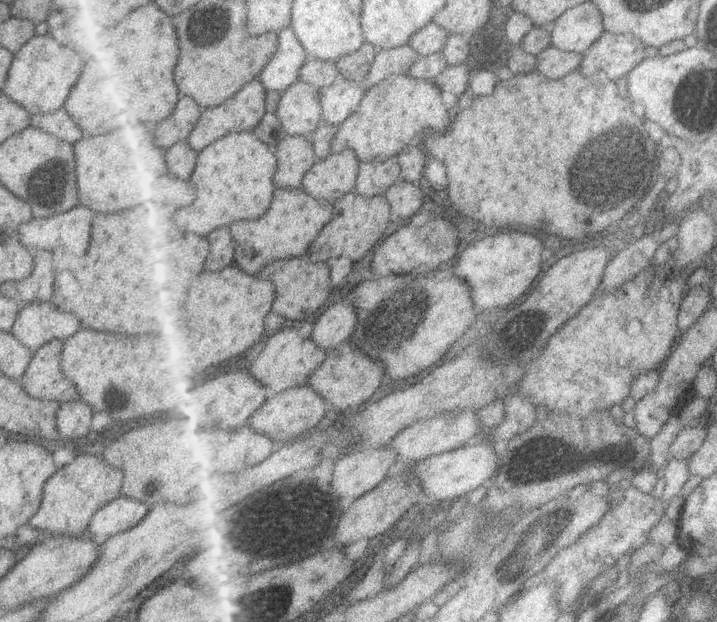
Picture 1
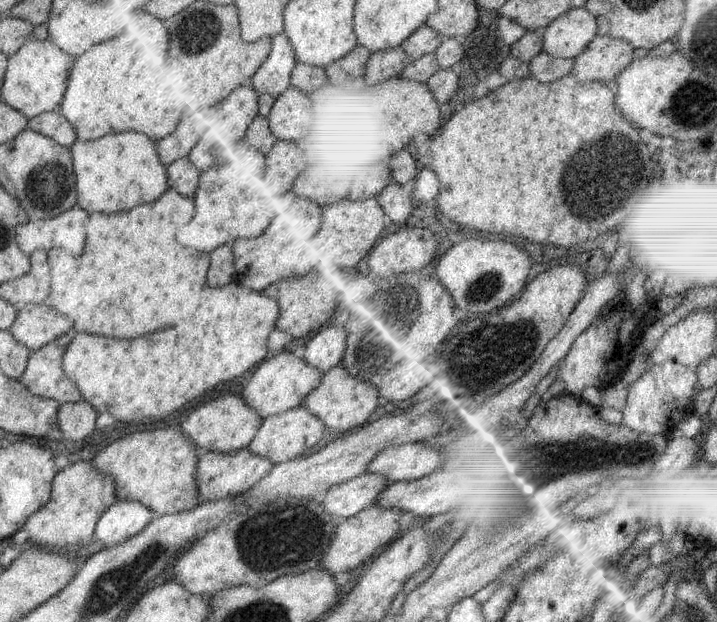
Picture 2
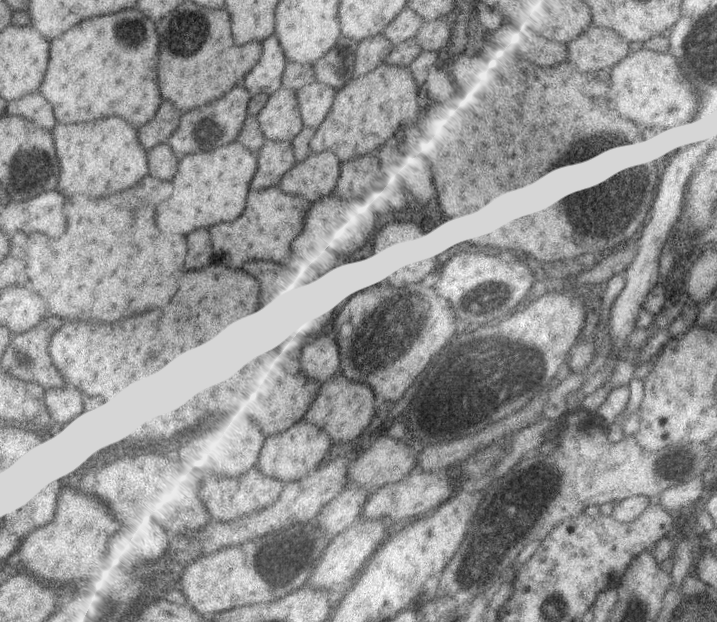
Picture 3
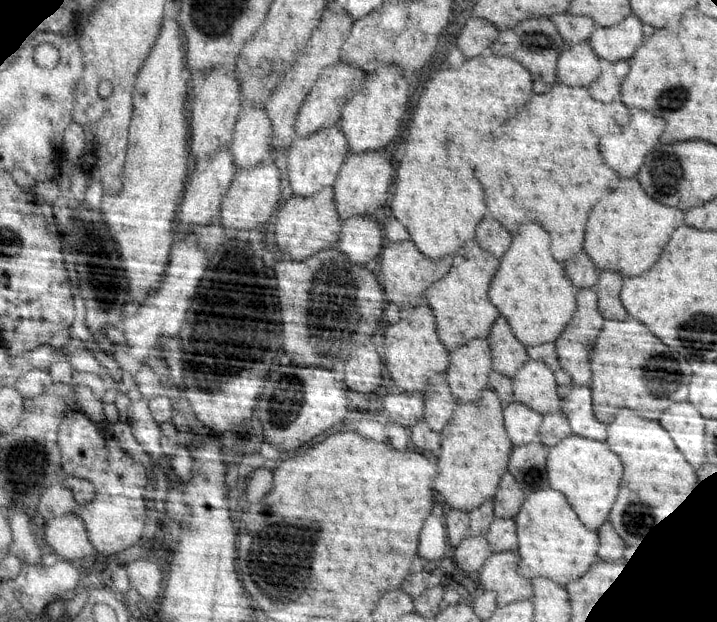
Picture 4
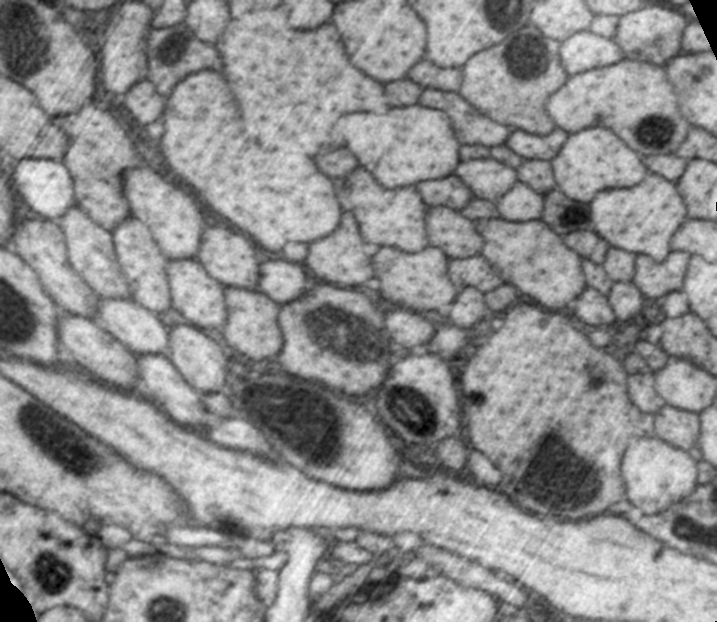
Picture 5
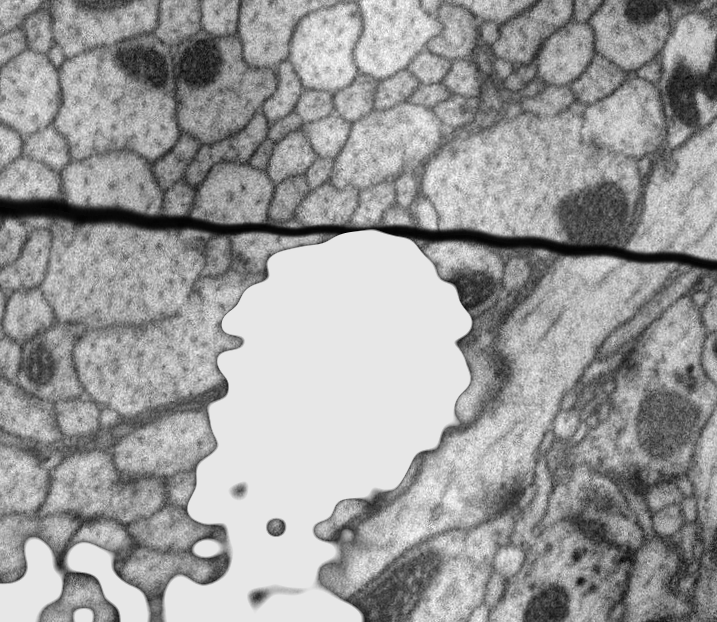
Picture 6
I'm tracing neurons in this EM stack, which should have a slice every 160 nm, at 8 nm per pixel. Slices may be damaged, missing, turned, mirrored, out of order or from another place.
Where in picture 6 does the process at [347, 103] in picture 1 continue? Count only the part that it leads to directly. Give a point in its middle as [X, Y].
[327, 136]

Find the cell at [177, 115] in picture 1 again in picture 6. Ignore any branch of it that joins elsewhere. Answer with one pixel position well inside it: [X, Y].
[171, 169]

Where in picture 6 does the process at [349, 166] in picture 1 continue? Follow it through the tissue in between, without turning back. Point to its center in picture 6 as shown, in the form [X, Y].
[326, 208]

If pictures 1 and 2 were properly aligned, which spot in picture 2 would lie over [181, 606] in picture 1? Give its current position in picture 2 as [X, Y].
[183, 605]

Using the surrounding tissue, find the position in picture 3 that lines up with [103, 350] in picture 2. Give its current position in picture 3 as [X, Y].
[86, 333]

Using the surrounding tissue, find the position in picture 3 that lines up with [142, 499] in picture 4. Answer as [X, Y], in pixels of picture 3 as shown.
[657, 351]

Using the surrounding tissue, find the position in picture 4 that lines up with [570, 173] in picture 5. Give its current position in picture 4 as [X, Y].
[565, 457]

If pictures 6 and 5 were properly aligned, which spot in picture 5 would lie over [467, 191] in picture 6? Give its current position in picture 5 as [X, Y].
[527, 355]

